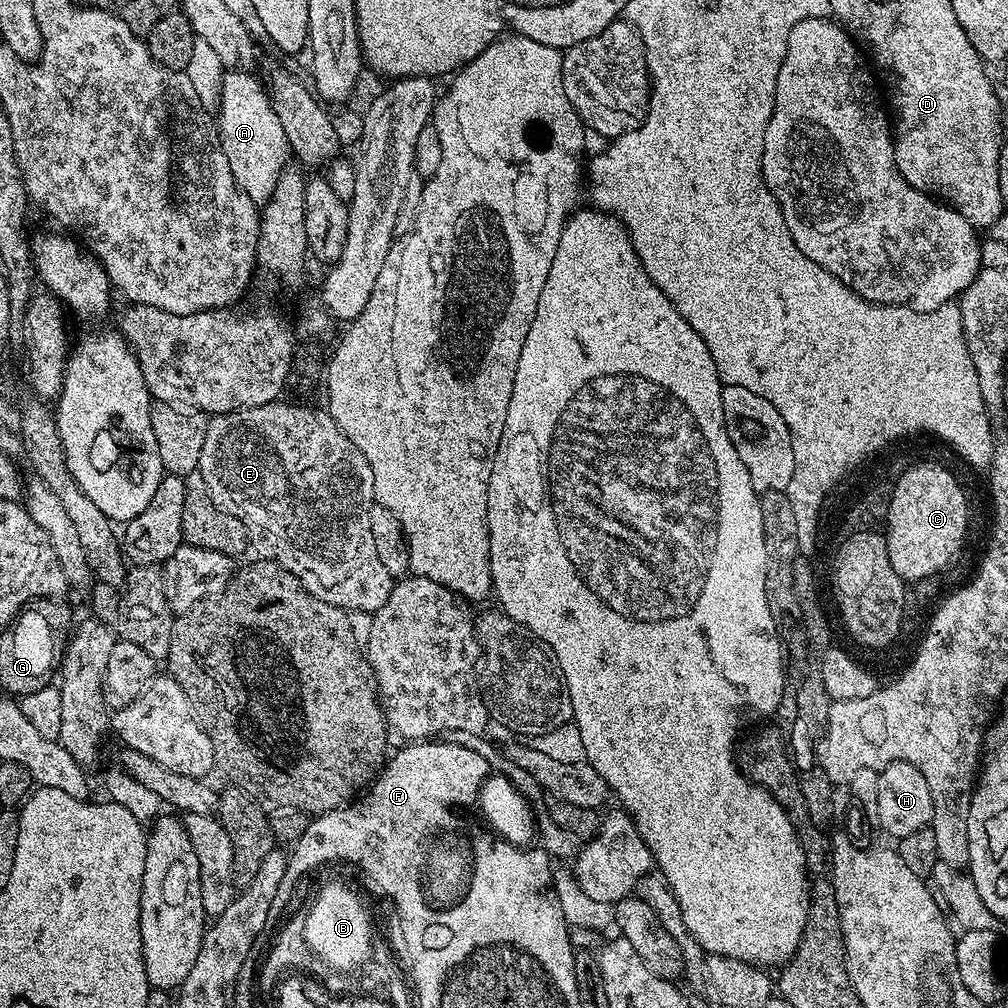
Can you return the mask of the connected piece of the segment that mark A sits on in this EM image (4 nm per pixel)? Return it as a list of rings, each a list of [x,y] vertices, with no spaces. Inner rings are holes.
[[[248,70],[225,71],[218,105],[218,131],[220,145],[226,154],[226,162],[230,162],[230,170],[234,174],[237,186],[260,206],[274,194],[274,186],[278,186],[278,178],[289,163],[290,149],[286,142],[286,130],[282,130],[282,122],[278,122],[278,114],[272,108],[272,101],[267,91],[262,84],[260,88],[259,82],[251,76],[252,74]]]

